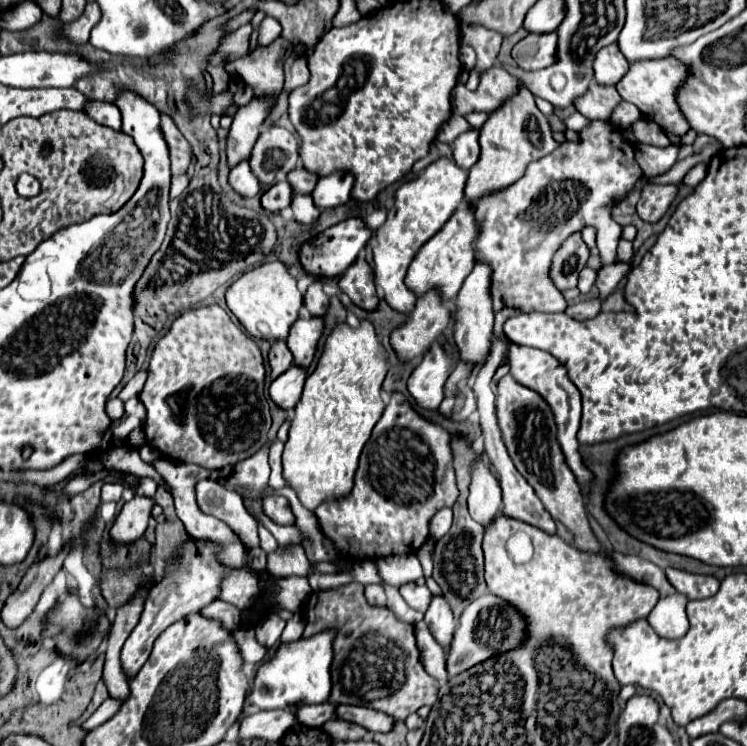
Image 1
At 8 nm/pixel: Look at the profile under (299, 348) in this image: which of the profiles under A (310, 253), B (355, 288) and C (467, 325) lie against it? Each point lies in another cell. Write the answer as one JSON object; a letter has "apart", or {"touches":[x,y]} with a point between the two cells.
{"A":"apart","B":"apart","C":"apart"}

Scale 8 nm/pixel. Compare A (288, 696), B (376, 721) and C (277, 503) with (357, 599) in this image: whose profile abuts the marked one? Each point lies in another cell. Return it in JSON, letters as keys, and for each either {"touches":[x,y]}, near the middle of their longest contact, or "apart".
{"A":{"touches":[332,656]},"B":{"touches":[369,707]},"C":"apart"}

